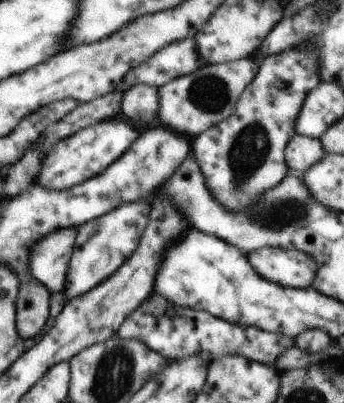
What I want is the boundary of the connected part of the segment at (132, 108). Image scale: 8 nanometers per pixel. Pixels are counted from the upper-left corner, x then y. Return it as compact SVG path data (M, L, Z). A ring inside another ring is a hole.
M137 84L122 95L120 101L121 117L138 123L138 125L150 125L158 118L158 88L152 85Z

